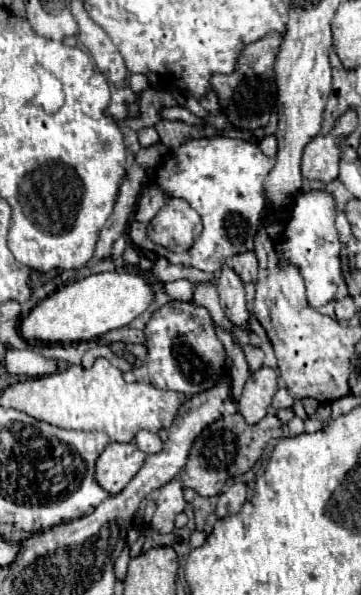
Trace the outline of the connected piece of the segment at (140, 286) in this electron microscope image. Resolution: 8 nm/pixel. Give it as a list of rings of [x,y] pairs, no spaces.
[[[113,271],[113,273],[97,273],[89,275],[81,281],[65,285],[53,295],[39,301],[27,317],[21,319],[19,331],[25,341],[41,341],[41,343],[71,343],[71,341],[87,341],[99,337],[111,329],[119,329],[129,325],[141,311],[149,307],[153,301],[151,285],[129,271]]]

